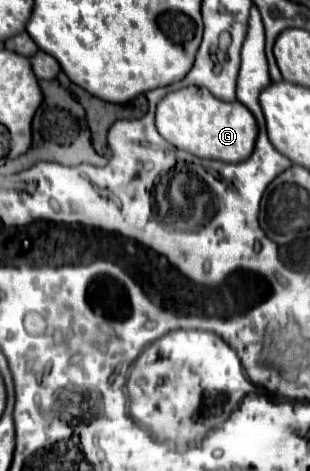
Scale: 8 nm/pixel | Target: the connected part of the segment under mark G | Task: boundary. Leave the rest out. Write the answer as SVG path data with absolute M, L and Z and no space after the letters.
M185 87L167 93L157 105L157 131L177 149L183 149L201 159L219 159L225 163L245 161L257 141L257 121L253 113L239 101L225 103L213 97L205 87Z

